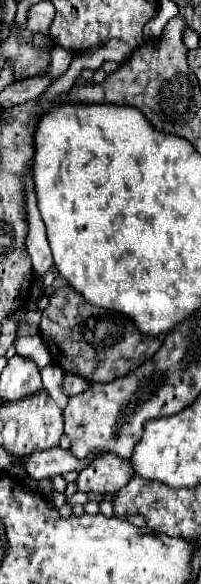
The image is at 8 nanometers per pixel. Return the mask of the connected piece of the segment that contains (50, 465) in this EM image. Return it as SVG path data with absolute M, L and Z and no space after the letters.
M54 447L54 449L46 449L46 453L34 453L34 457L26 457L26 461L22 461L22 467L32 479L40 481L52 475L62 475L66 471L82 471L84 467L90 465L90 461L92 459L78 461L74 459L72 453Z

